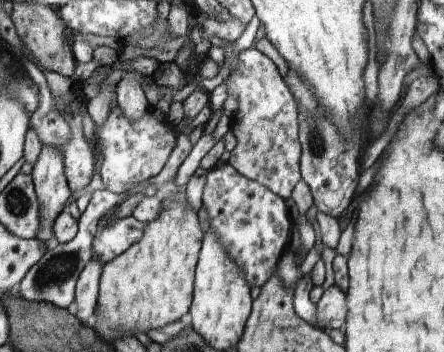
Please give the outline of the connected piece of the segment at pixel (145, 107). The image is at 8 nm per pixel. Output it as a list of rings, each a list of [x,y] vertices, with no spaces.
[[[132,69],[124,71],[117,83],[117,104],[127,117],[140,118],[149,114],[151,106],[142,88],[143,74]]]

